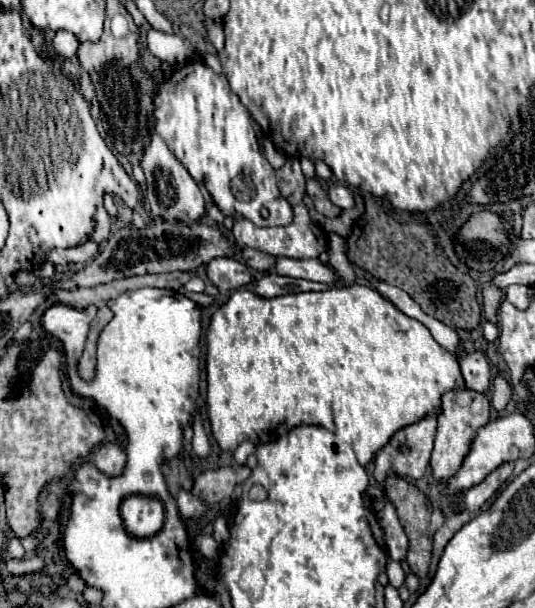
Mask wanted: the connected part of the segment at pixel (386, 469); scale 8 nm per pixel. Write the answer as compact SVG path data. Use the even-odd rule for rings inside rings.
M425 415L421 421L399 429L375 457L375 479L383 481L391 473L423 477L433 451L435 429L435 415Z

